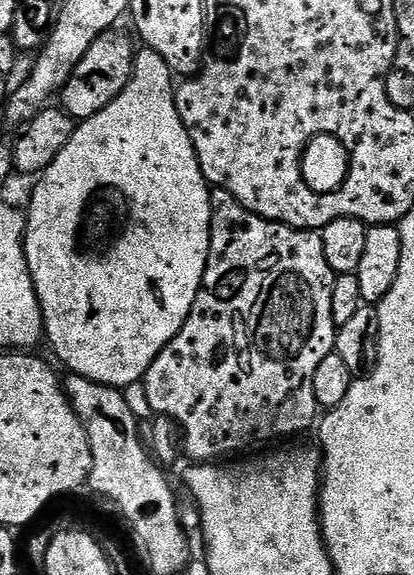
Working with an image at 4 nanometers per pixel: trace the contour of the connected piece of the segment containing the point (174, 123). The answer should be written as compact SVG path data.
M144 47L137 52L132 77L124 90L106 107L102 107L98 115L87 117L77 124L70 143L62 147L62 155L58 155L58 159L54 159L54 163L50 163L50 167L39 174L37 181L40 182L32 193L32 202L26 208L24 250L28 270L34 279L34 291L42 307L47 344L52 344L52 349L56 352L57 359L65 365L65 370L86 379L117 387L143 382L154 359L171 343L174 335L182 331L190 315L190 307L194 307L194 299L204 281L212 234L212 189L202 175L194 143L178 115L172 68L168 66L166 59L162 59L162 55L158 55L158 51Z

